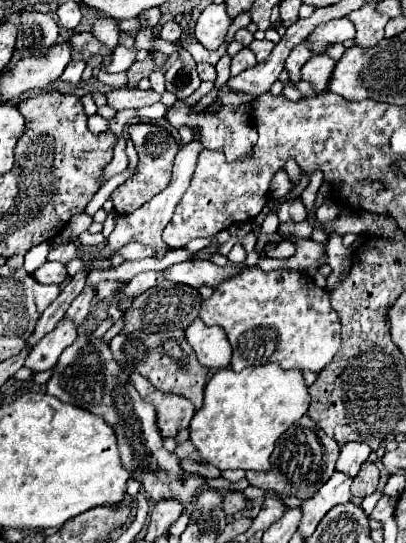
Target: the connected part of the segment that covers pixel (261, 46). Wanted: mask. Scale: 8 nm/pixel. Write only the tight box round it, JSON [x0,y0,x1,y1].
[249,39,275,63]

